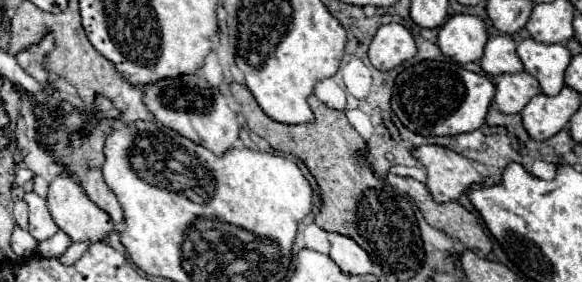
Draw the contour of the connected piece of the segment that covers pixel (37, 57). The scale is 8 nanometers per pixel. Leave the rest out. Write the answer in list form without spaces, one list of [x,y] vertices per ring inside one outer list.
[[[45,39],[43,43],[41,43],[41,47],[37,47],[37,49],[33,49],[33,51],[21,51],[19,55],[17,55],[17,61],[19,61],[19,65],[29,73],[29,75],[33,75],[39,83],[43,83],[45,79],[47,79],[47,69],[39,63],[43,57],[45,57],[45,53],[51,49],[51,39]]]

